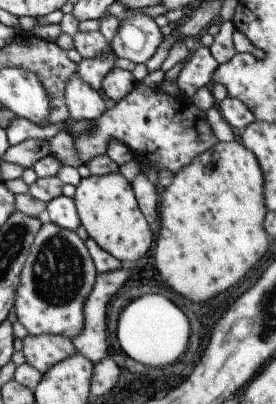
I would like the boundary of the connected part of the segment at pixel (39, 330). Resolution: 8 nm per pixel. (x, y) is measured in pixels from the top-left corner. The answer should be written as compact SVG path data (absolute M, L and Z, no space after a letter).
M45 222L34 234L16 288L17 320L29 335L57 335L72 339L82 333L84 300L97 276L93 261L75 231Z

